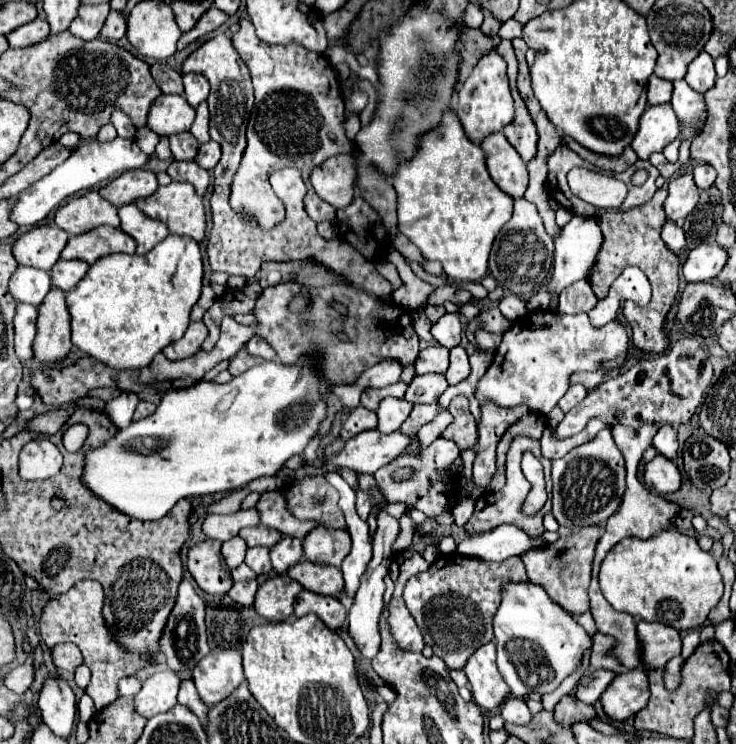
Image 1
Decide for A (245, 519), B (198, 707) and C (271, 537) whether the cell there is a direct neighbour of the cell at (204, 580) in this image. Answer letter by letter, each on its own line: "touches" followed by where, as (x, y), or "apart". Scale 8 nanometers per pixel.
A: touches (215, 539)
B: apart
C: apart

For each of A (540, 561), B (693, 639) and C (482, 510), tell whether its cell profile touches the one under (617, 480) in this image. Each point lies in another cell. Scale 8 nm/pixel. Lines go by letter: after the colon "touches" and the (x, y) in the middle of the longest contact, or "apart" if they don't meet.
A: touches (585, 526)
B: apart
C: touches (550, 477)

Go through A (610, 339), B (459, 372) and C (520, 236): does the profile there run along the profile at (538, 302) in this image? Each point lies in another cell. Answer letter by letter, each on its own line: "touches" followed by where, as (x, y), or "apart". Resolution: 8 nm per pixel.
A: touches (539, 311)
B: apart
C: touches (550, 272)

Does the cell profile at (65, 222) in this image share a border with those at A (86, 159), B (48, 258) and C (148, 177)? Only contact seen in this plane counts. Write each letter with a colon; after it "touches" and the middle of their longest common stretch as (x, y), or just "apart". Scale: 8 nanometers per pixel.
A: touches (60, 204)
B: touches (61, 228)
C: touches (105, 198)

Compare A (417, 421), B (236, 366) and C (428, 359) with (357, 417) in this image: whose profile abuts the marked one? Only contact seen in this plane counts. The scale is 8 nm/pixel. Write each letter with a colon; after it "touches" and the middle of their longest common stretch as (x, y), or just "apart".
A: apart
B: apart
C: apart

